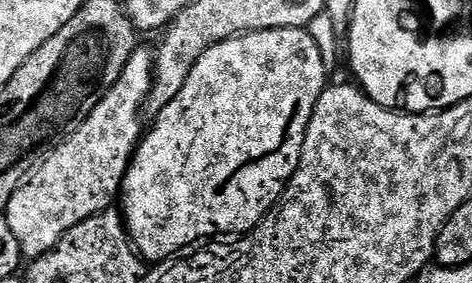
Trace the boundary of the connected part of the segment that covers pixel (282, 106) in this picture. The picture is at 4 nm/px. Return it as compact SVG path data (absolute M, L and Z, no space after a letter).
M279 28L260 30L254 34L240 34L238 38L228 38L225 42L207 48L207 52L199 56L199 64L191 68L187 84L183 84L179 96L175 96L175 100L171 100L171 104L167 104L167 108L163 108L161 113L152 119L153 127L150 130L148 127L147 133L142 137L125 179L121 181L119 209L124 217L125 226L129 229L129 239L133 241L133 247L146 263L156 264L176 259L184 251L181 250L184 246L193 248L202 240L213 240L218 236L244 236L264 220L266 214L277 205L286 184L292 180L293 173L299 168L307 124L311 120L311 112L315 112L319 96L325 91L325 77L327 71L323 64L323 56L319 52L319 44L315 44L315 40L305 28Z

